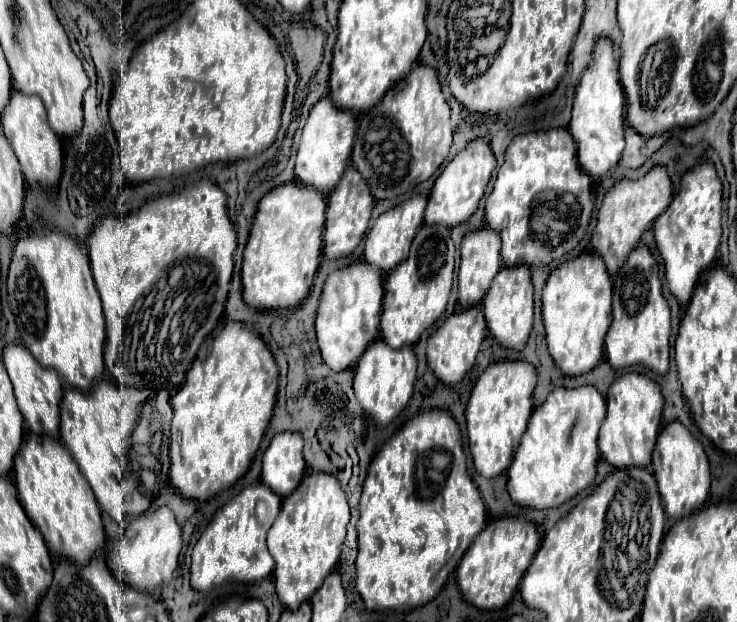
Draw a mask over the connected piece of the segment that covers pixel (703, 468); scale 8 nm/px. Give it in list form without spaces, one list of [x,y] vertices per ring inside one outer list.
[[[679,420],[665,424],[663,430],[660,430],[653,450],[653,474],[669,518],[679,520],[705,506],[705,500],[709,496],[709,486],[711,486],[709,458],[701,442]]]

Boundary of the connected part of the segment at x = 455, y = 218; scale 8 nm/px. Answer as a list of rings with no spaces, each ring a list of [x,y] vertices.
[[[487,138],[471,140],[443,170],[443,174],[435,180],[435,186],[429,194],[425,222],[427,224],[445,224],[449,228],[465,222],[479,206],[479,200],[485,194],[489,178],[495,170],[495,156]]]

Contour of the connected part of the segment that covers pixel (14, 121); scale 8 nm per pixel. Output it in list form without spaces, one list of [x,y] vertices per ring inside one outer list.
[[[13,90],[9,106],[3,110],[1,116],[1,130],[17,154],[25,180],[29,184],[41,184],[43,188],[53,188],[59,182],[61,168],[63,168],[61,140],[57,134],[53,134],[53,128],[45,118],[45,106],[41,98],[27,96],[21,94],[19,90]]]

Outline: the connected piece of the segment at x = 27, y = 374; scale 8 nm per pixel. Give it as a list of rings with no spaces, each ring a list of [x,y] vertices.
[[[7,344],[3,350],[3,362],[9,372],[9,378],[13,382],[15,398],[19,404],[19,410],[33,434],[39,436],[57,436],[59,432],[59,400],[63,396],[63,386],[59,380],[59,374],[54,369],[43,368],[33,354],[23,344]]]

